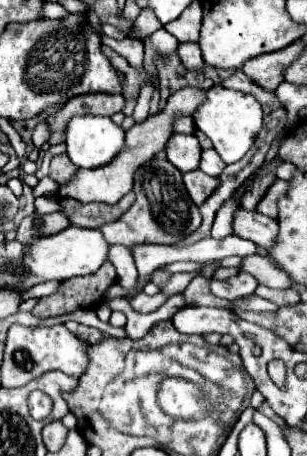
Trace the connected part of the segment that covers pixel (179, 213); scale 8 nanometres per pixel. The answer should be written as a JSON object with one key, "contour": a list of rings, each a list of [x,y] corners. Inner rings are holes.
{"contour":[[[154,157],[152,161],[142,165],[134,175],[132,191],[136,193],[136,201],[132,203],[132,207],[120,219],[100,227],[108,243],[120,243],[126,247],[140,243],[174,245],[176,241],[182,241],[200,227],[200,211],[188,197],[188,191],[184,189],[182,173],[170,161]],[[146,181],[150,185],[146,185]]]}

